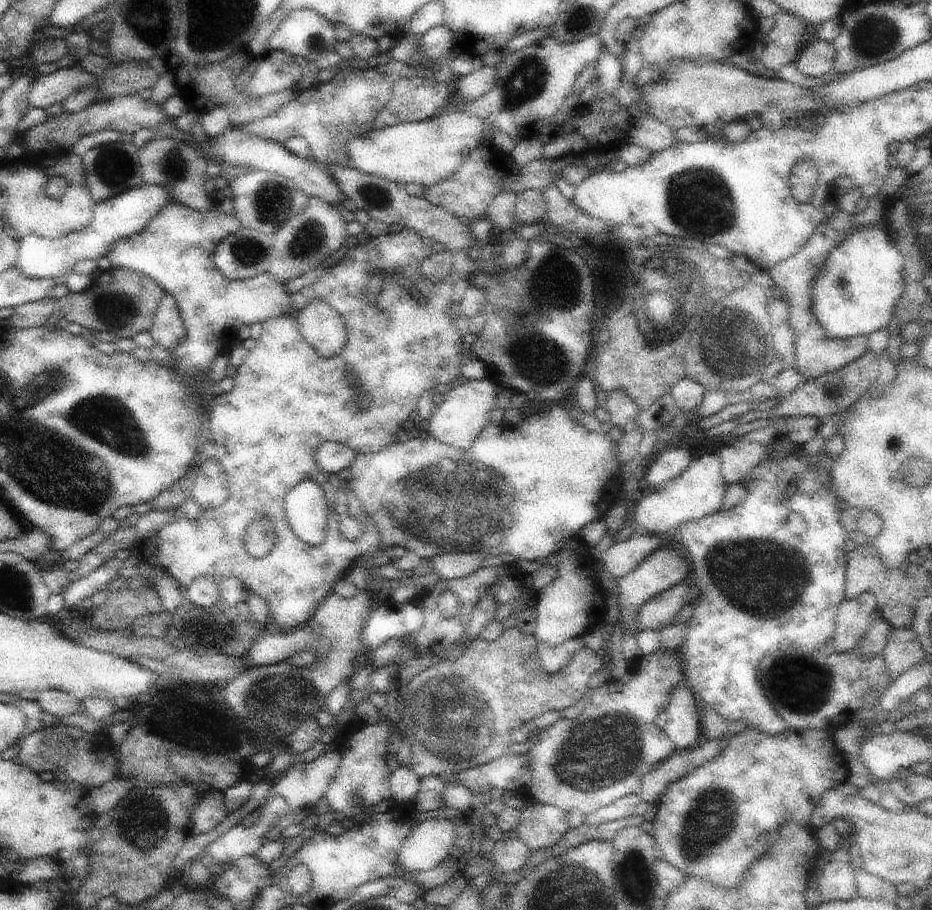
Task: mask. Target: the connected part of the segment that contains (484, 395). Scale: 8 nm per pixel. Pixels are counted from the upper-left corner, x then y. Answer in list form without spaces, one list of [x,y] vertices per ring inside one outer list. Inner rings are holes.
[[[489,378],[467,382],[465,386],[451,386],[451,390],[445,394],[443,402],[437,406],[433,416],[429,418],[429,432],[435,440],[443,442],[445,446],[457,448],[457,450],[469,450],[471,444],[477,440],[481,430],[489,426],[489,412],[495,408],[497,400],[497,386],[489,382]]]

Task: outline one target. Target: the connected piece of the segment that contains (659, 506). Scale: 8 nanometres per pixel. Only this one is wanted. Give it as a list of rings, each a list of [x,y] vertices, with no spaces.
[[[703,452],[703,456],[695,458],[695,462],[685,472],[681,472],[673,482],[667,482],[665,486],[657,488],[655,494],[643,496],[633,508],[633,520],[635,524],[639,524],[639,532],[649,532],[649,534],[677,532],[677,528],[683,522],[693,522],[717,514],[727,494],[727,488],[729,482],[721,474],[719,454]]]

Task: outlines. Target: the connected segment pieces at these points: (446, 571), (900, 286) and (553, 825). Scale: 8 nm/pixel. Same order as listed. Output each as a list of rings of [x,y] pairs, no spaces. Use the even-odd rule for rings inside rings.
[[[459,552],[459,554],[439,554],[429,560],[431,572],[439,574],[439,580],[459,580],[475,574],[485,560],[479,552]]]
[[[863,228],[833,248],[813,286],[813,312],[823,328],[835,338],[871,336],[885,330],[893,318],[897,302],[905,296],[905,258],[893,238],[879,228]]]
[[[529,802],[521,810],[521,818],[513,836],[517,836],[531,852],[535,850],[551,850],[561,844],[563,836],[567,834],[567,814],[561,812],[557,806],[543,806]]]

